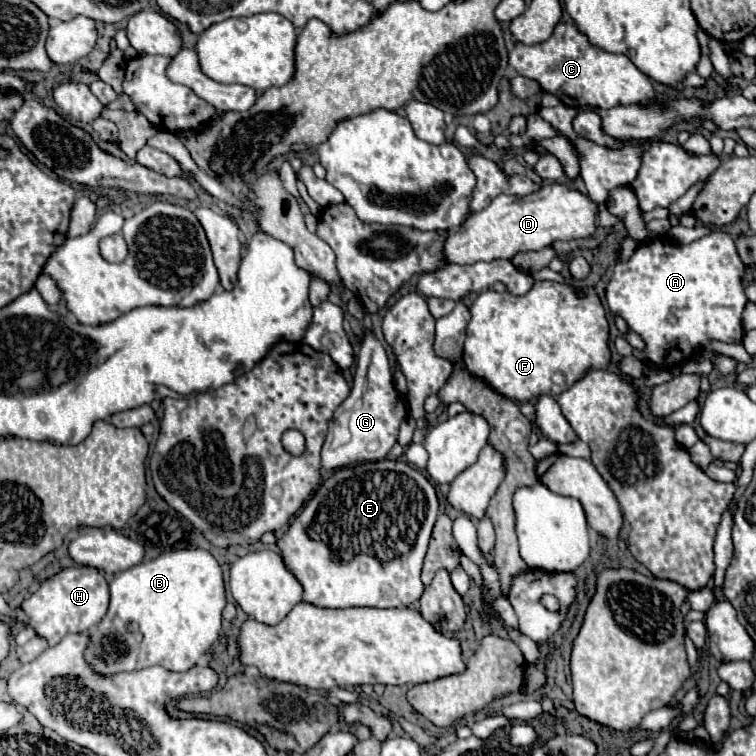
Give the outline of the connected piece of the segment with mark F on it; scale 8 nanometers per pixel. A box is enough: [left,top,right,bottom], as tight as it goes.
[463,282,609,404]

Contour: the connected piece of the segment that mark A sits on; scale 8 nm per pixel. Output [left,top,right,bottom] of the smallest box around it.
[607,230,747,368]

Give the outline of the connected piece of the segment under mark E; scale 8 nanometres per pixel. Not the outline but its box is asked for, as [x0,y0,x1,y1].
[275,460,439,608]

